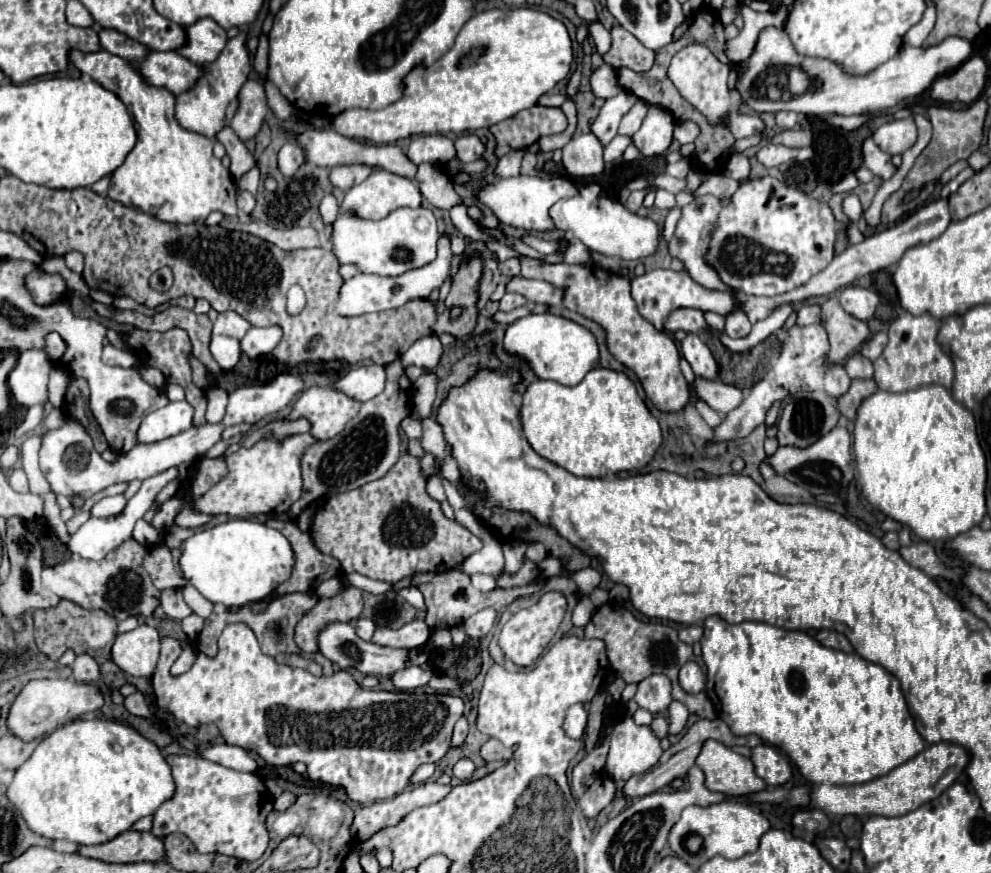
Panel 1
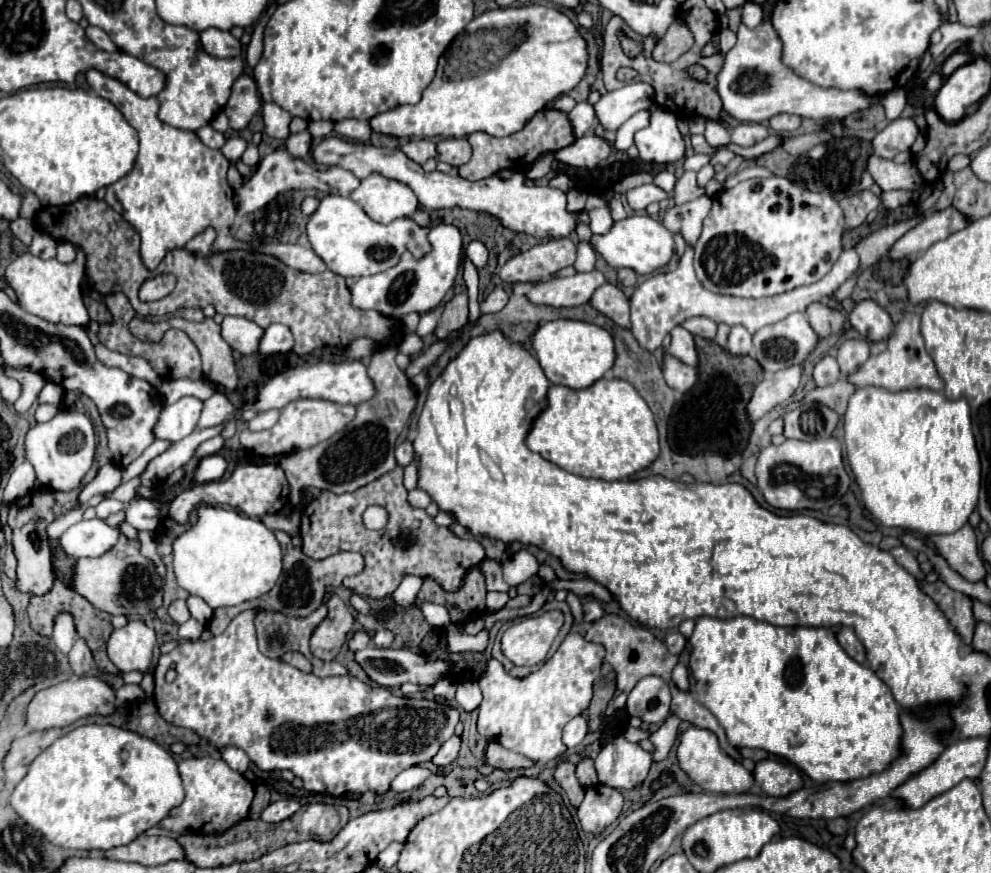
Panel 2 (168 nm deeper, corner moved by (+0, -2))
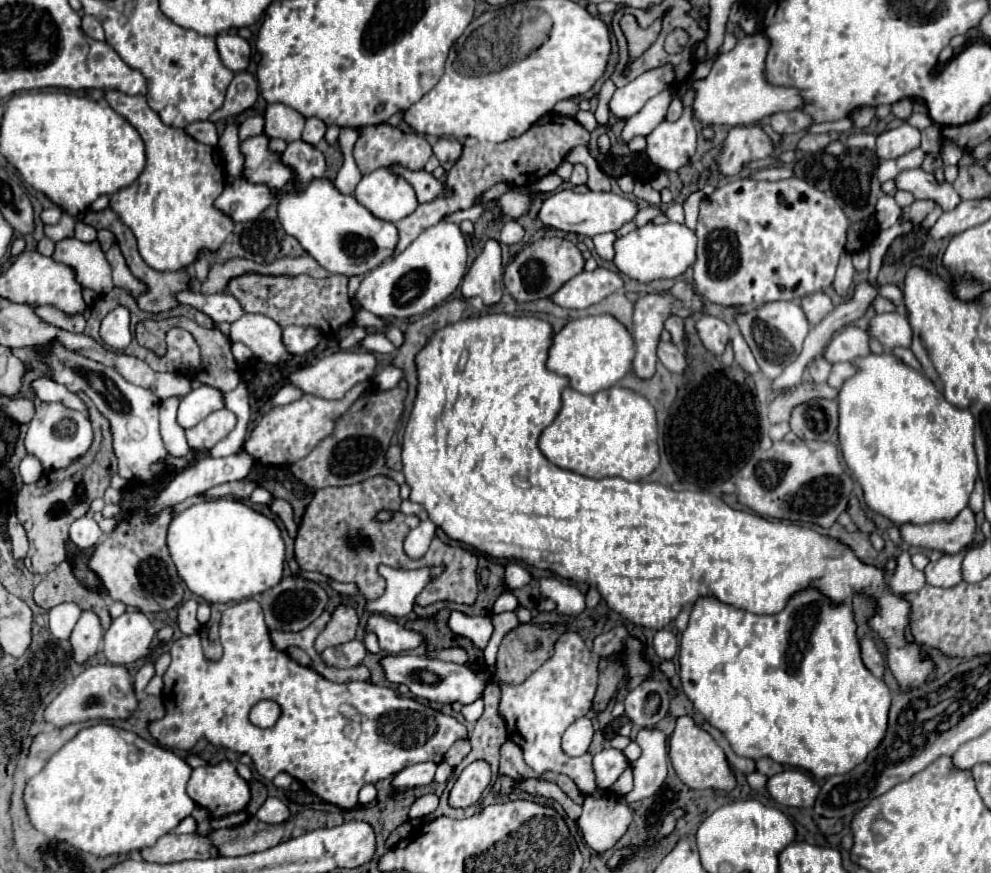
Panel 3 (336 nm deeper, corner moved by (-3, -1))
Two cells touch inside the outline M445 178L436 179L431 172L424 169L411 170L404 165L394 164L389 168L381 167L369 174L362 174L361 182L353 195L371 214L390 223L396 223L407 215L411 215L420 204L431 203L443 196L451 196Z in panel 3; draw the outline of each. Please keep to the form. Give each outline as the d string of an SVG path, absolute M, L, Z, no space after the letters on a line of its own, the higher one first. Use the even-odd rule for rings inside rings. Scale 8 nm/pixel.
M400 164L391 165L388 169L398 177L403 177L413 187L419 204L431 203L435 199L452 194L445 183L445 178L436 179L431 172L424 169L411 170Z
M385 167L362 174L353 195L371 214L390 223L411 215L420 205L413 187Z

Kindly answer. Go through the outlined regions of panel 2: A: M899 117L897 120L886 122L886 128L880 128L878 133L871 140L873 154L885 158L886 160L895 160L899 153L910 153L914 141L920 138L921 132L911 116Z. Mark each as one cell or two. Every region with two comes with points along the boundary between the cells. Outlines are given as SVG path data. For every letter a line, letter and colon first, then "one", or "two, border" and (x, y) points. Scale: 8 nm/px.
A: one

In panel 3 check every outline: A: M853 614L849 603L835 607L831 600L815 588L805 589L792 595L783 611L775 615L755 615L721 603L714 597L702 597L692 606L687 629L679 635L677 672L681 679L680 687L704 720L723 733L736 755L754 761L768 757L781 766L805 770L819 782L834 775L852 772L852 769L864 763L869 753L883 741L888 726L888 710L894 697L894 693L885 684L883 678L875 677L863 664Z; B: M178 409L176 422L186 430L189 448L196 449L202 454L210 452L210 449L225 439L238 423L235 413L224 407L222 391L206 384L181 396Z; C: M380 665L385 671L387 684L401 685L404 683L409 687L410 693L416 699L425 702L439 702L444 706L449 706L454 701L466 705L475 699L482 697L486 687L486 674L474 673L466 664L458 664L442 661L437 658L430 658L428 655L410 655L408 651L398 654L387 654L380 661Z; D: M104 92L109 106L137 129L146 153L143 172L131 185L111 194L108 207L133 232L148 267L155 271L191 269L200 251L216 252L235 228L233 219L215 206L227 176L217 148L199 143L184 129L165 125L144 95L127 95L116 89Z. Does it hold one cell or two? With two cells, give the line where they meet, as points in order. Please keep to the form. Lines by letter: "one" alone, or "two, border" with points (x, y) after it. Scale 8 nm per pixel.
A: one
B: two, border (223, 405), (221, 408), (213, 410), (195, 426), (186, 430)
C: one
D: one

